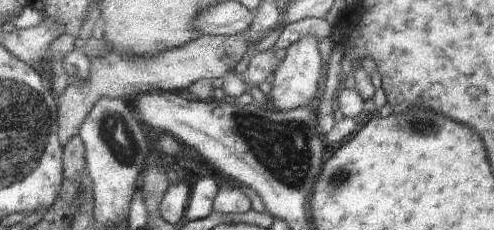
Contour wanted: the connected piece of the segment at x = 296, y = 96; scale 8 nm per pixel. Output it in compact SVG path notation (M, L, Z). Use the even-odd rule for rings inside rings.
M315 33L308 34L287 49L286 55L275 73L273 89L268 95L270 106L273 109L288 111L313 104L315 97L318 96L319 79L321 79L321 69L323 69L323 57L319 50L320 40Z

